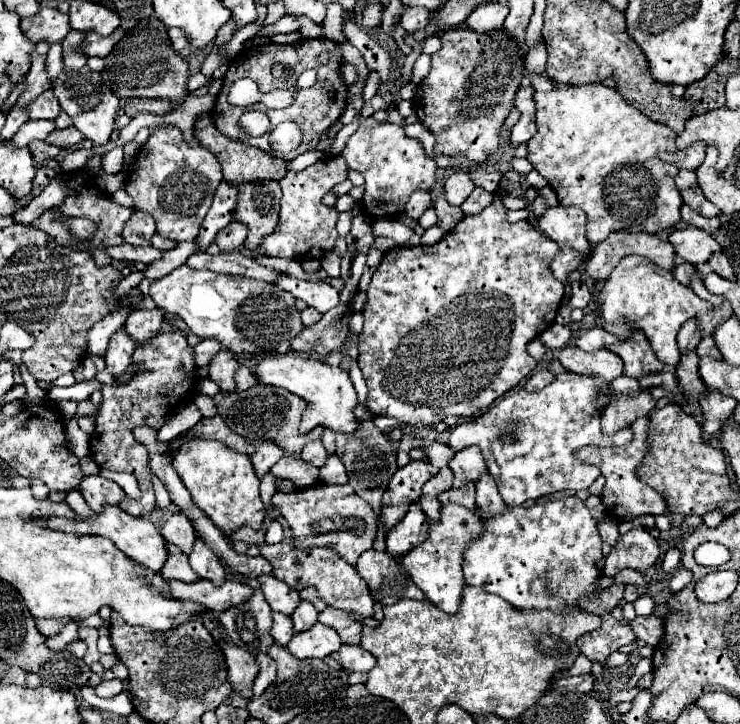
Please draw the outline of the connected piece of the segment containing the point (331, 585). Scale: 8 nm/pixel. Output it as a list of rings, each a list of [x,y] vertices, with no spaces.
[[[277,513],[277,521],[283,525],[283,531],[285,531],[285,537],[281,543],[277,545],[269,545],[265,543],[265,531],[267,531],[267,525],[273,521],[275,517],[267,517],[265,519],[265,525],[259,529],[259,531],[253,531],[251,527],[241,527],[237,529],[237,533],[231,533],[229,535],[229,541],[235,543],[235,541],[245,541],[247,545],[257,545],[261,555],[273,565],[273,575],[279,577],[281,581],[285,581],[291,589],[295,591],[301,591],[303,587],[315,587],[319,597],[329,605],[329,607],[337,607],[337,609],[343,609],[343,611],[349,611],[353,615],[363,615],[363,617],[373,617],[373,597],[367,589],[367,583],[355,573],[355,567],[353,565],[347,565],[347,561],[339,559],[339,555],[333,553],[333,549],[327,549],[327,547],[313,547],[313,549],[297,549],[293,545],[293,533],[287,525],[287,521],[283,519],[281,513]]]

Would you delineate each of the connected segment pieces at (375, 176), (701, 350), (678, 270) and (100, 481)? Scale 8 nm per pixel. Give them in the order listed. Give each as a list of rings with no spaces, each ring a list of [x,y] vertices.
[[[363,117],[341,155],[349,169],[355,169],[365,177],[365,193],[361,201],[369,217],[395,217],[397,213],[403,213],[413,191],[429,191],[435,183],[435,161],[425,155],[425,149],[417,139],[405,135],[401,125],[379,123],[375,119],[371,125],[371,121]]]
[[[703,337],[703,339],[701,339],[701,343],[697,345],[697,355],[699,355],[699,357],[709,355],[709,357],[713,357],[713,359],[721,359],[721,353],[719,353],[713,337]]]
[[[679,261],[677,265],[675,265],[675,269],[673,269],[673,277],[679,281],[679,283],[683,283],[683,285],[691,285],[691,279],[693,279],[693,275],[695,275],[695,271],[697,271],[697,267],[695,265],[691,265],[691,263],[685,263],[685,261]]]
[[[101,475],[83,477],[81,495],[93,511],[103,509],[103,505],[119,505],[125,499],[125,491]]]

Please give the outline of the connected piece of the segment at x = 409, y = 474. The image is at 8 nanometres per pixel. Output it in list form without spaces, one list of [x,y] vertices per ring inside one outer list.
[[[411,461],[405,467],[399,467],[393,475],[387,491],[383,493],[383,511],[381,511],[381,523],[385,531],[389,531],[393,525],[397,525],[411,503],[419,501],[421,487],[431,479],[429,465],[425,461]]]

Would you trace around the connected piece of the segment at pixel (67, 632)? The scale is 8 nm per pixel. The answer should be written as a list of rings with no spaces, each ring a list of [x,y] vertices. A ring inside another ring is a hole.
[[[69,621],[67,625],[63,625],[63,629],[57,633],[57,635],[51,635],[51,637],[47,637],[47,645],[51,647],[51,649],[57,649],[57,651],[61,651],[61,649],[65,649],[71,641],[75,641],[77,639],[77,623],[75,621]]]

